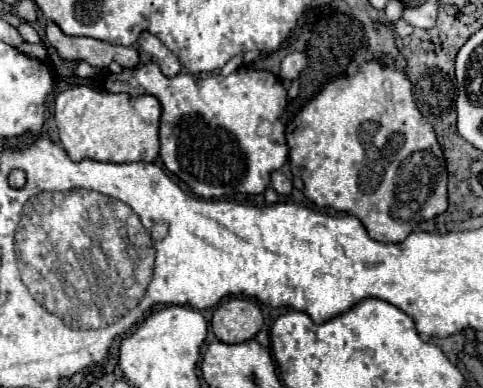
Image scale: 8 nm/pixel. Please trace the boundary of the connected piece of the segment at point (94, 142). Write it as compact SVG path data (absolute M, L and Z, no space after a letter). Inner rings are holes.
M76 85L56 97L54 109L62 147L72 161L94 159L104 163L152 163L158 157L158 121L162 107L152 95L110 95L86 85Z

